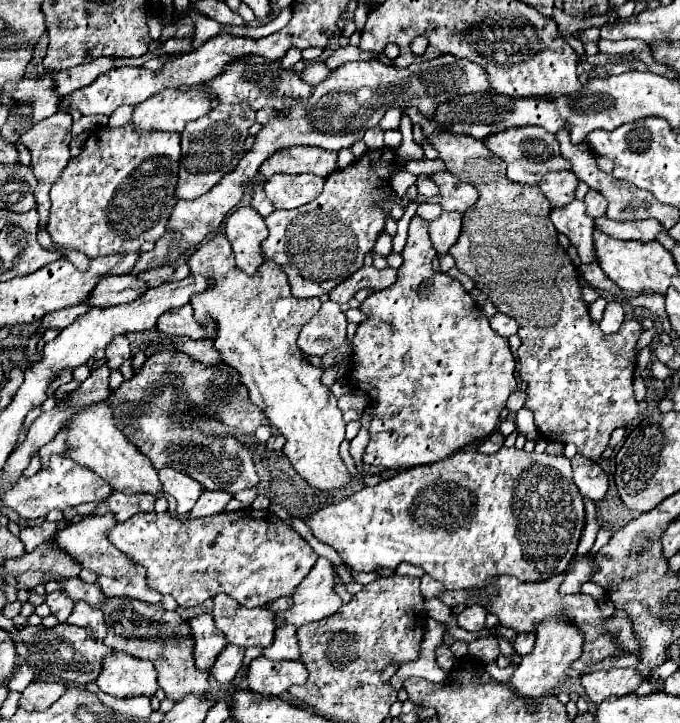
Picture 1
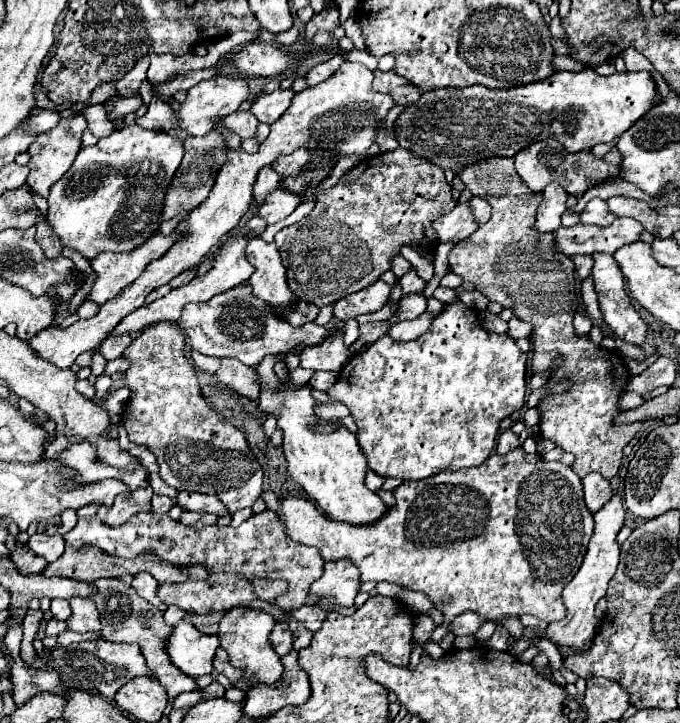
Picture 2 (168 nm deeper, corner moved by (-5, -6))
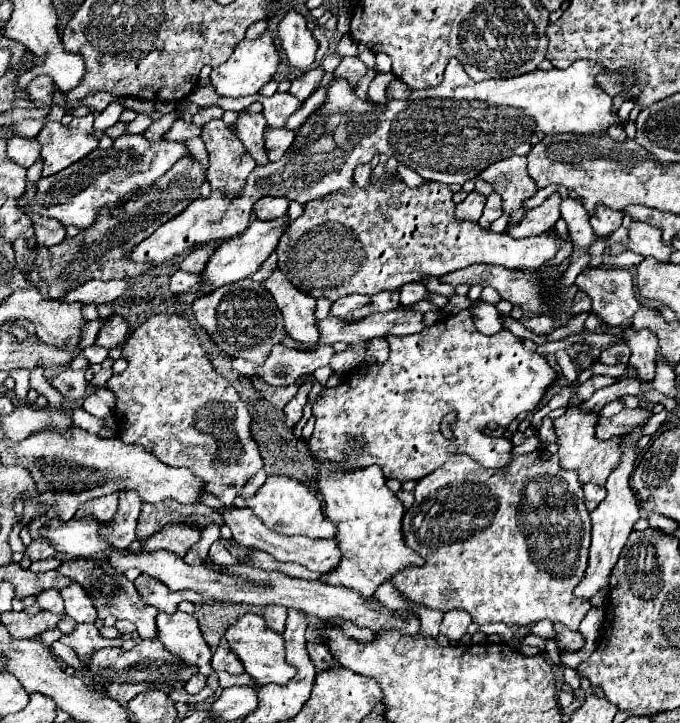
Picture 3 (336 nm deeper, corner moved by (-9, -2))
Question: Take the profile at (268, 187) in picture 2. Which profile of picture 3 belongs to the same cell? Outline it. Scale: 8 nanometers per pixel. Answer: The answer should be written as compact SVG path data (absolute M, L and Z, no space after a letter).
M243 110L239 112L235 128L237 128L237 138L241 140L241 144L255 158L255 162L263 166L263 162L267 162L265 150L263 150L263 132L267 128L267 122L263 114L253 114L253 112Z

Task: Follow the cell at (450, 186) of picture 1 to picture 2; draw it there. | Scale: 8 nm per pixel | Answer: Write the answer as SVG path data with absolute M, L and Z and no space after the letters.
M473 196L473 198L469 200L469 208L471 208L477 224L485 224L485 222L489 220L489 216L491 216L491 206L489 206L489 202L485 202L485 200L479 198L479 196Z

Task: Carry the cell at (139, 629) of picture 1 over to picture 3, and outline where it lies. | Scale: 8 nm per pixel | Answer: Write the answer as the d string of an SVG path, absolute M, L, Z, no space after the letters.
M75 558L75 560L67 560L63 562L59 568L57 568L63 576L75 580L77 584L81 584L85 588L85 592L89 594L89 598L93 600L93 606L97 608L97 614L99 618L105 618L109 614L117 616L119 620L129 620L137 626L137 632L141 638L157 638L157 632L155 632L155 616L157 616L157 610L151 608L151 606L145 606L141 596L137 594L133 582L129 582L125 578L125 574L121 572L115 572L105 560L95 560L95 558Z

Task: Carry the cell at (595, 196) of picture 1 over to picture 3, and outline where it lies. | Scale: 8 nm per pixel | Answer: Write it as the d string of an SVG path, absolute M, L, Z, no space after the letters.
M597 206L597 214L591 216L591 226L597 236L607 236L607 234L613 234L621 226L621 220L623 220L623 212Z

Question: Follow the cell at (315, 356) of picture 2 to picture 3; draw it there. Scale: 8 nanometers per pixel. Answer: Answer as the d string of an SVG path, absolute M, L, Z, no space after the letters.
M275 344L261 366L247 360L233 360L233 368L245 378L257 376L273 386L289 386L295 384L299 376L313 374L319 366L327 366L333 354L335 352L331 346L319 346L313 352L303 352L295 348L285 348L283 344Z

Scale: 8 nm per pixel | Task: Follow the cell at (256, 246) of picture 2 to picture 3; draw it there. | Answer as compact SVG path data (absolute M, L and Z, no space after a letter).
M279 268L265 280L265 288L273 294L273 300L283 314L287 334L307 350L315 350L319 346L319 326L315 318L317 300L299 292Z

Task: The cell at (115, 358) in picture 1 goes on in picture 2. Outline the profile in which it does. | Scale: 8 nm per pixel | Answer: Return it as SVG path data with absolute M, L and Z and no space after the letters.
M129 334L109 336L109 338L97 348L97 352L101 352L105 360L115 360L115 358L121 358L121 356L123 356L123 352L129 348L129 344L131 344L131 336L129 336Z

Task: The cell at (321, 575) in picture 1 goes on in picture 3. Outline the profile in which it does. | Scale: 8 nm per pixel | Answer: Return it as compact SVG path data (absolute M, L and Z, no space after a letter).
M379 466L355 472L337 470L333 474L321 470L317 476L317 488L325 500L325 516L337 526L339 534L335 534L335 538L341 548L339 570L325 574L323 582L347 586L361 592L363 598L371 598L373 592L383 582L389 582L397 572L425 564L425 560L405 544L401 530L405 508L385 482L387 480Z

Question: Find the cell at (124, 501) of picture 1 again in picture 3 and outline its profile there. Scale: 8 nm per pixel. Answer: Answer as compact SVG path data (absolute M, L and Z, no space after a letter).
M109 494L105 498L95 498L79 506L75 518L93 518L97 522L107 522L117 512L117 494Z

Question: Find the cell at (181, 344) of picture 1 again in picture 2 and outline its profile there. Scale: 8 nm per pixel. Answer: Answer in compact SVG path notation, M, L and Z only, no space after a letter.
M219 358L221 366L219 370L213 374L221 384L229 386L231 390L249 396L253 400L259 398L259 384L261 380L257 378L255 370L245 366L243 362L235 360L235 358Z

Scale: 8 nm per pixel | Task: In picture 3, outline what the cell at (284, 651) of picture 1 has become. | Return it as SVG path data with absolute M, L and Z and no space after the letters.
M265 606L261 616L265 618L267 626L279 634L283 634L283 628L285 628L285 620L287 620L287 608L283 606Z

